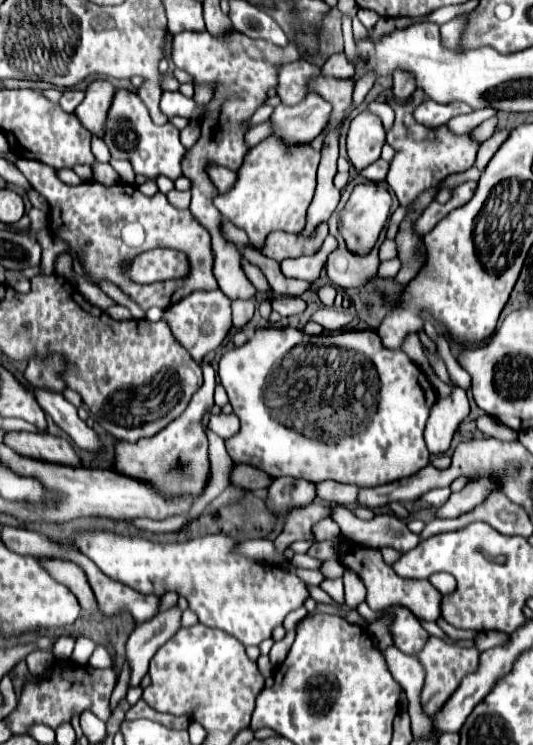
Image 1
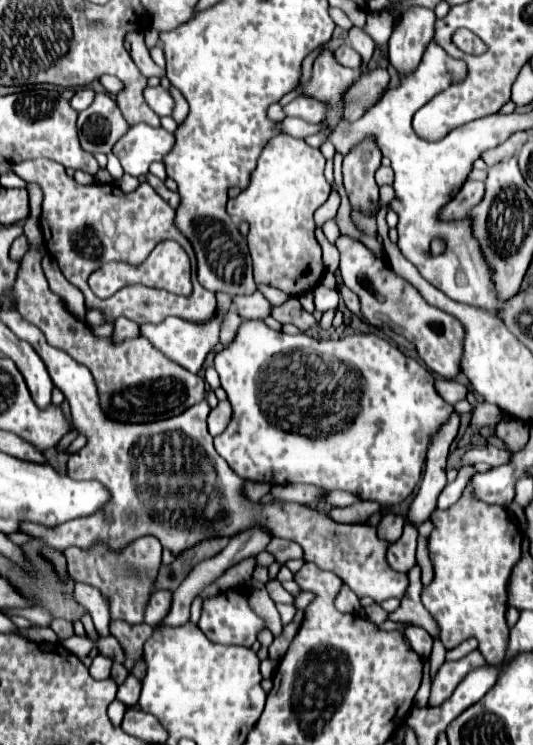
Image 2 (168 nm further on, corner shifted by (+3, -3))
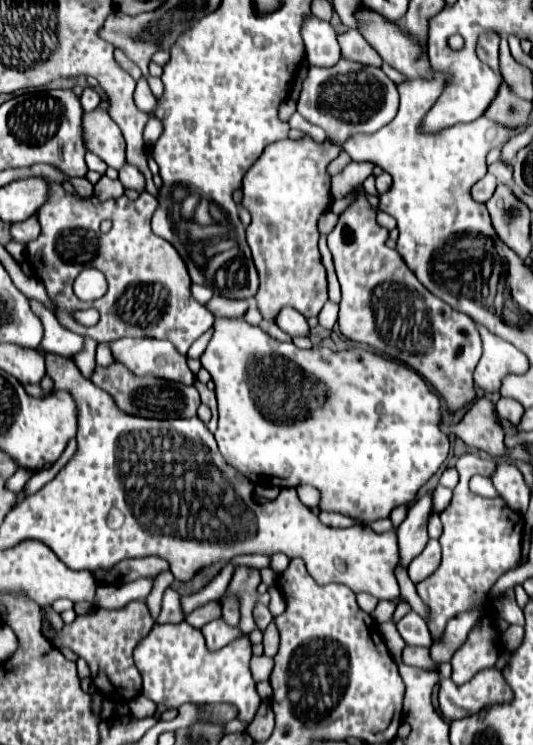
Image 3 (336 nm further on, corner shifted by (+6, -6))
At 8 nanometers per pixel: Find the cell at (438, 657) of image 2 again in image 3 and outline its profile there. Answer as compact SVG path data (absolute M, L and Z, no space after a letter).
M410 611L408 615L404 615L398 623L396 623L402 639L408 643L408 645L420 645L420 647L430 647L432 645L432 639L430 639L430 633L426 631L426 621Z

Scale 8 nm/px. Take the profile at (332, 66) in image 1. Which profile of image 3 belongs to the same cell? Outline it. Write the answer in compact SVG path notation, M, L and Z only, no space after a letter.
M346 31L338 35L338 43L340 43L344 59L356 61L362 65L374 65L374 67L382 65L382 57L358 31Z

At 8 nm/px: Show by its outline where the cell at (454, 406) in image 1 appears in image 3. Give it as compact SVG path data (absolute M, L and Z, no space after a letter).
M432 491L418 497L408 509L406 519L398 527L398 545L400 545L400 563L408 565L426 545L428 517L432 513Z

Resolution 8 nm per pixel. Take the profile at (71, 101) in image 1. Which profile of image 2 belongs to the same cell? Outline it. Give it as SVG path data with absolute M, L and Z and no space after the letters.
M79 88L79 90L75 92L75 96L71 98L71 106L73 106L77 112L81 112L81 110L85 110L85 108L91 106L93 98L95 98L95 92L93 92L91 88Z

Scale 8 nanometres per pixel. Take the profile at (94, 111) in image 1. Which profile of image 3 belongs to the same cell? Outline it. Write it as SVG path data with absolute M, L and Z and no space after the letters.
M96 107L94 111L84 113L82 137L86 151L98 155L108 167L120 169L126 161L126 143L122 139L122 131L104 109Z

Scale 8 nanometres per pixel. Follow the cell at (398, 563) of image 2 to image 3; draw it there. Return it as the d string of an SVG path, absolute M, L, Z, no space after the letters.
M396 565L396 579L400 587L400 594L405 597L411 605L412 610L422 616L426 621L428 619L428 609L424 611L426 605L424 605L424 602L418 596L415 584L410 580L404 565Z

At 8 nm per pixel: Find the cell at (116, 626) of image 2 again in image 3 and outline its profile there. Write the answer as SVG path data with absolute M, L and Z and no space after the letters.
M134 601L128 603L122 611L94 611L86 617L76 617L72 625L64 625L62 631L56 631L56 639L52 643L58 649L70 647L78 657L84 657L88 661L92 681L102 695L120 695L120 701L130 701L142 689L142 677L138 667L134 665L132 651L150 633L152 627L154 619L150 617L146 603Z

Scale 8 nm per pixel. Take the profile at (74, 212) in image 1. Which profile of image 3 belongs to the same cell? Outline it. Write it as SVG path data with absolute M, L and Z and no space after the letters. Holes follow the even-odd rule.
M50 177L42 179L48 183L48 201L38 209L42 233L36 241L28 243L26 257L58 305L60 315L56 313L56 317L60 323L98 343L122 337L156 337L170 339L178 351L188 351L190 345L214 325L214 315L192 297L192 281L186 263L174 245L150 229L158 199L148 191L142 191L134 201L126 195L108 201L100 201L96 195L78 199ZM104 219L112 221L108 233L100 231ZM88 267L100 269L108 281L108 291L96 301L82 301L72 291L74 279ZM76 307L96 307L100 321L92 327L84 327L74 319Z

